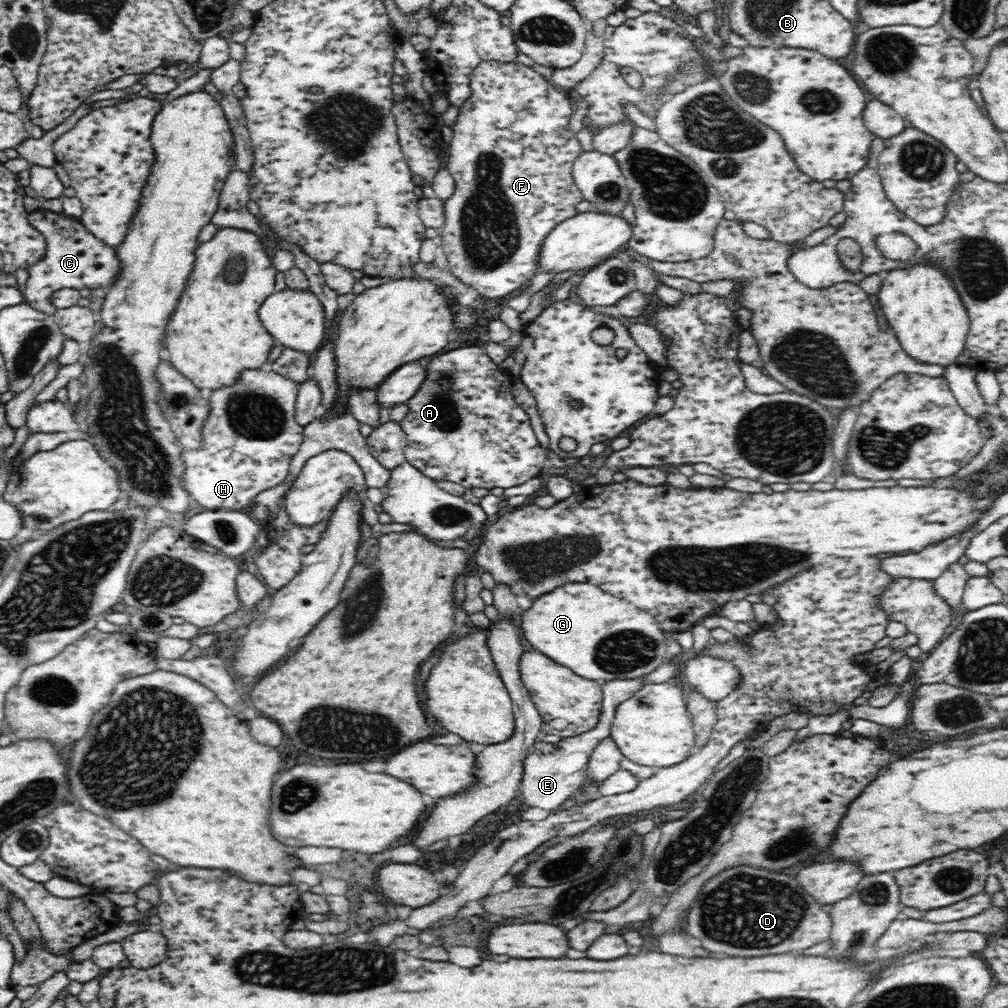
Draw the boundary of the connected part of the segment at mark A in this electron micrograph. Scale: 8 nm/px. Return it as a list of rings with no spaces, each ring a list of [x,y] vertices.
[[[468,345],[456,349],[451,349],[445,353],[436,354],[427,358],[426,362],[426,378],[414,396],[407,400],[405,404],[408,406],[409,412],[405,418],[399,422],[400,427],[406,433],[407,444],[405,448],[405,460],[417,468],[424,476],[428,476],[435,481],[455,482],[464,488],[512,488],[518,484],[528,482],[532,476],[540,475],[544,464],[548,462],[547,454],[544,449],[540,447],[536,434],[532,427],[530,427],[530,417],[528,414],[516,404],[512,394],[494,394],[494,392],[510,392],[508,390],[508,382],[504,384],[502,378],[508,380],[508,372],[504,374],[498,365],[489,357],[486,349],[477,345]]]

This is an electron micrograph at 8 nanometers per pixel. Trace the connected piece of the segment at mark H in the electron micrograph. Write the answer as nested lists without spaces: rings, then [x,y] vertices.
[[[244,369],[238,372],[237,382],[212,391],[210,410],[202,422],[202,446],[183,448],[180,458],[184,470],[180,474],[182,489],[190,499],[210,511],[242,511],[250,506],[260,492],[278,486],[288,476],[288,464],[302,444],[304,426],[295,418],[299,384],[273,370]]]

